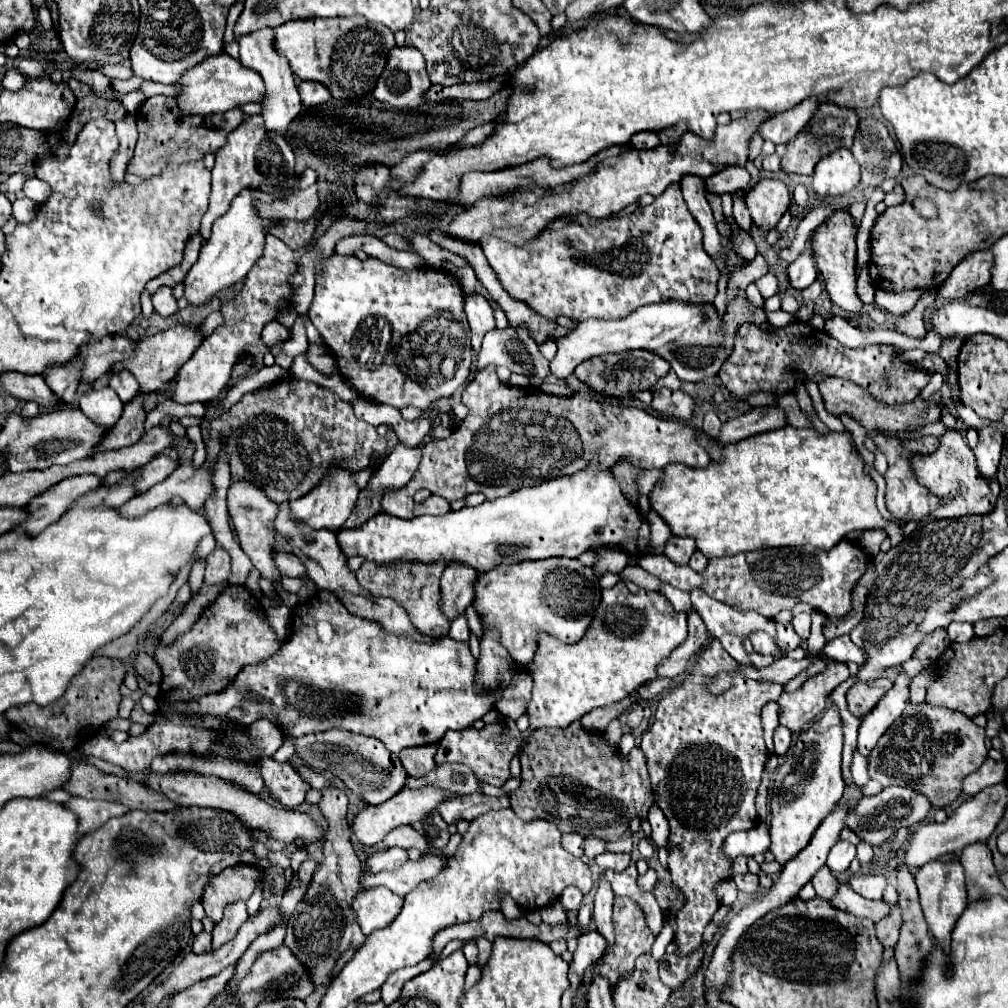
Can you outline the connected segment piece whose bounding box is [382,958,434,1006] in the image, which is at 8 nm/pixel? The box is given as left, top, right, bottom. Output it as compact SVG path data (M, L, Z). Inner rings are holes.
M426 958L424 962L420 962L420 964L416 964L416 966L396 970L396 972L384 982L384 986L382 986L382 1002L384 1002L386 1006L390 1006L390 1004L400 996L400 988L402 988L402 984L404 984L406 980L410 980L410 978L414 978L414 976L426 972L432 964L434 964L434 962Z

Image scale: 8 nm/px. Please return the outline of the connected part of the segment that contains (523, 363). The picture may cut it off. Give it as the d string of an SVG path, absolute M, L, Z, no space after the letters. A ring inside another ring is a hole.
M524 328L492 330L482 340L482 350L478 354L478 368L488 364L506 366L528 378L532 388L540 388L544 378L550 374L548 360L538 352L538 344L528 336Z

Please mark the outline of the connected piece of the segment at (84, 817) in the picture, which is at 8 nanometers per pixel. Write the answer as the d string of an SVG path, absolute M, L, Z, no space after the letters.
M70 798L64 808L76 814L78 818L78 834L84 836L88 832L94 832L102 824L108 822L108 818L122 816L128 808L120 806L116 802L104 802L104 800L84 800L84 798Z

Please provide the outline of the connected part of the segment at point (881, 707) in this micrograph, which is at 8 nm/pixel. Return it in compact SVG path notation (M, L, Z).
M902 670L898 678L894 680L894 686L880 698L880 702L870 710L870 714L862 720L858 730L858 750L862 756L866 756L872 746L876 746L878 738L884 734L884 730L904 712L904 708L910 704L910 676Z

